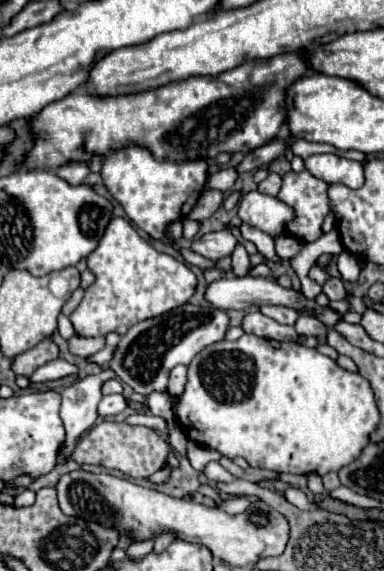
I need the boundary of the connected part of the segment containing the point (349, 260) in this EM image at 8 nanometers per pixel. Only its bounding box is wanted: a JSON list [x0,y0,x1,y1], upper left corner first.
[337,250,361,282]

